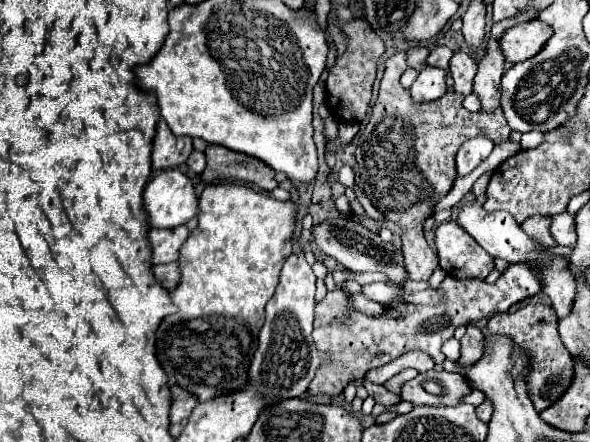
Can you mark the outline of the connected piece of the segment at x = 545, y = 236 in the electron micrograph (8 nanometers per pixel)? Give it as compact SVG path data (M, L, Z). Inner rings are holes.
M532 216L526 222L522 222L522 230L536 240L542 246L554 246L554 240L550 236L550 218L546 216Z

